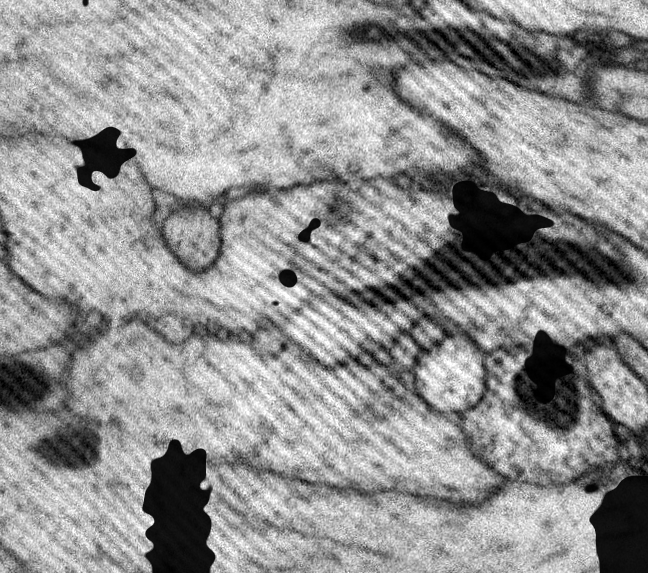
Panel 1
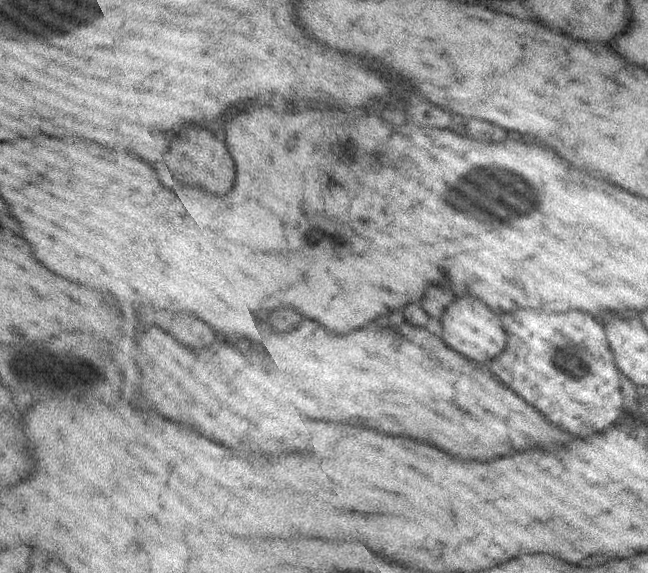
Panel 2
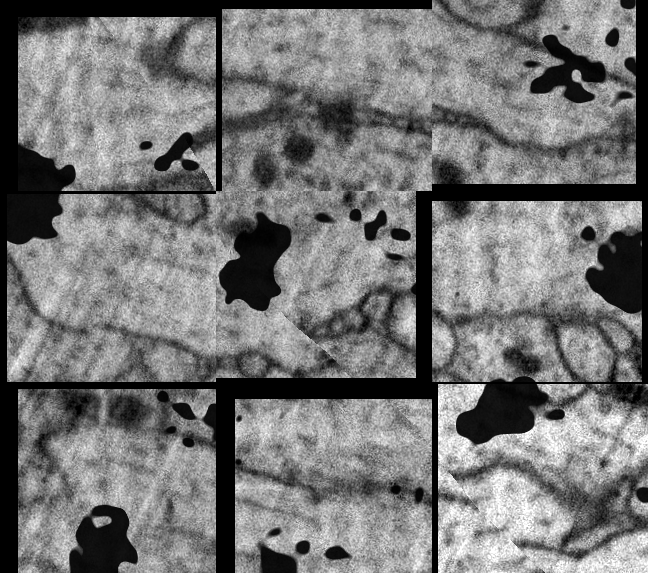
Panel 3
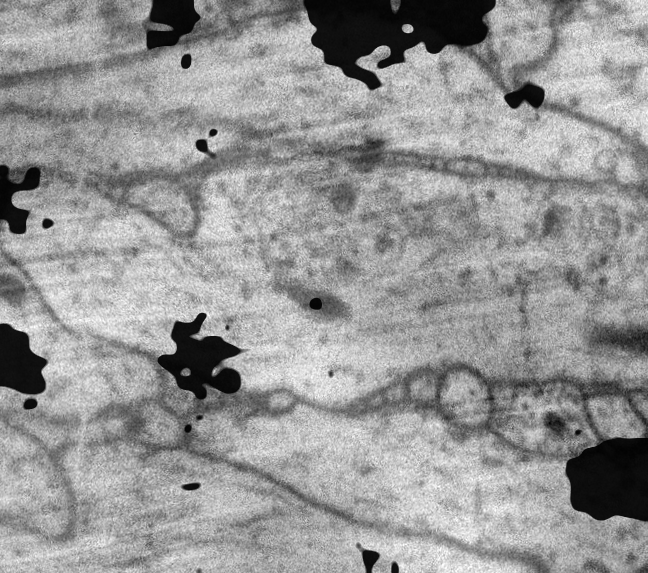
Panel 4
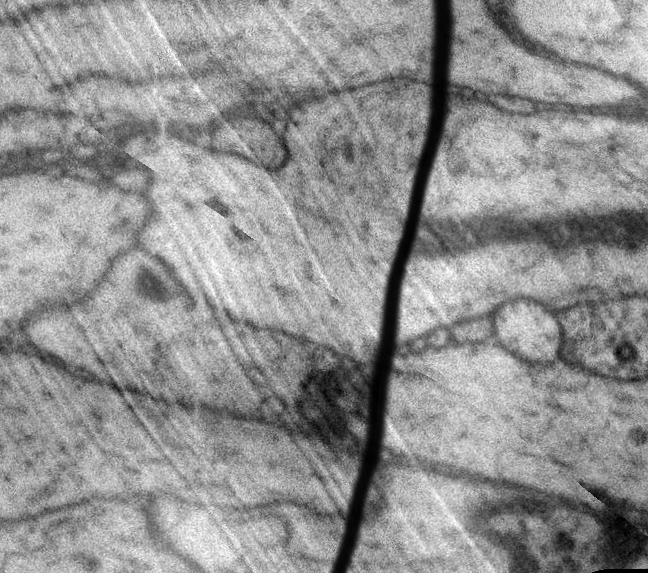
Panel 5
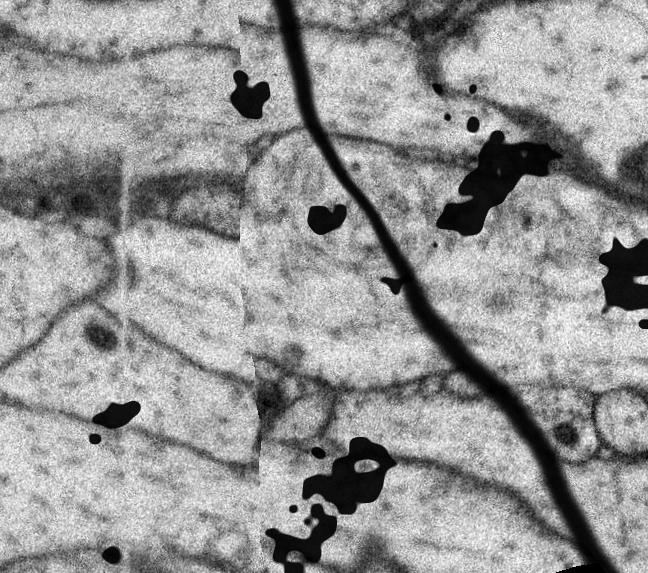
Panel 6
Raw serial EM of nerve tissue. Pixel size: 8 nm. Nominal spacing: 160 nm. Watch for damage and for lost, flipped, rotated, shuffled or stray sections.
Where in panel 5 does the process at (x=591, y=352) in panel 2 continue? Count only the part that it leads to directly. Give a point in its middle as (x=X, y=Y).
(x=623, y=343)

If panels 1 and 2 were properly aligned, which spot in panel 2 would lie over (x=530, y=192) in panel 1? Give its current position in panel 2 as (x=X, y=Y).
(x=517, y=130)

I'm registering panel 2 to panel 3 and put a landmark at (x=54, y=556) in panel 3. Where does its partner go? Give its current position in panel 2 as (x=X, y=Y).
(x=62, y=552)

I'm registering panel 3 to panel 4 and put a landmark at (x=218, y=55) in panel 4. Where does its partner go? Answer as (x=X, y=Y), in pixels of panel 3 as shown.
(x=199, y=31)

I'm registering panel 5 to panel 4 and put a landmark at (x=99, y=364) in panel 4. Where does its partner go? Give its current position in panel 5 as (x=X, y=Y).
(x=211, y=338)

